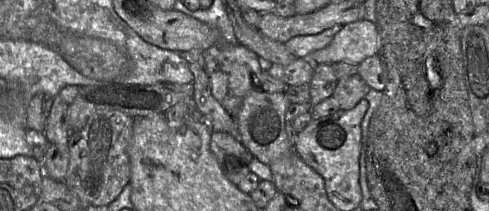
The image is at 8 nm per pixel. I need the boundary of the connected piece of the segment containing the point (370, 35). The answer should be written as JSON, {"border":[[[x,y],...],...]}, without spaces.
{"border":[[[366,19],[343,25],[332,42],[304,57],[315,68],[319,64],[350,62],[360,65],[365,59],[380,55],[381,39],[376,24]]]}

